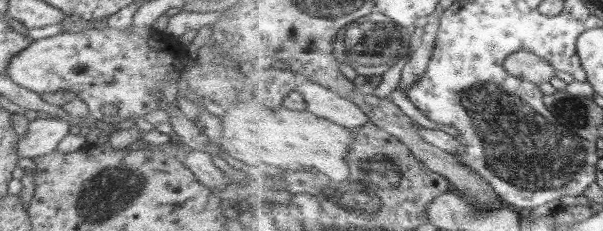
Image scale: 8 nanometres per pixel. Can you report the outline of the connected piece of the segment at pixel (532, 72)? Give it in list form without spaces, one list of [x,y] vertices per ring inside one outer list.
[[[520,51],[512,55],[506,62],[506,67],[512,75],[528,79],[532,83],[542,84],[556,77],[558,68],[540,58],[538,54],[529,51]]]

